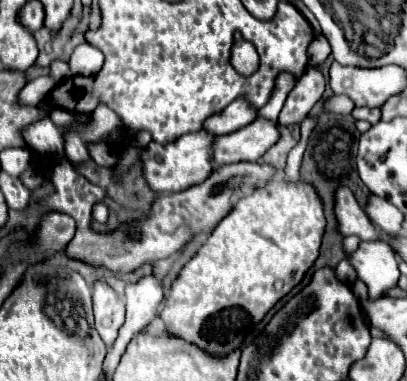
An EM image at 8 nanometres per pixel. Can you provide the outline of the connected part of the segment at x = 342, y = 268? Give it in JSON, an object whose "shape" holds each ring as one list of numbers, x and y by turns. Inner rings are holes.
{"shape":[[346,258,336,266,336,278,342,284,354,284,356,282,356,272,352,270,352,266,346,262]]}

